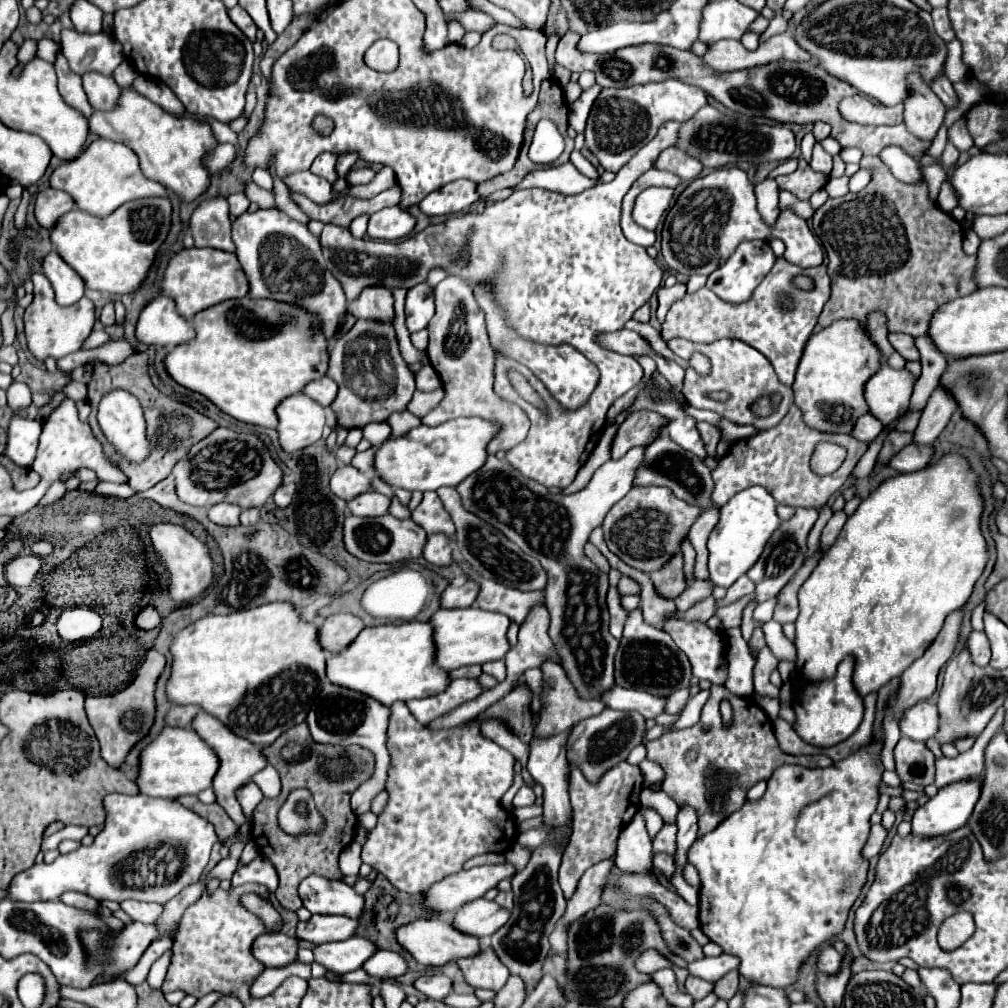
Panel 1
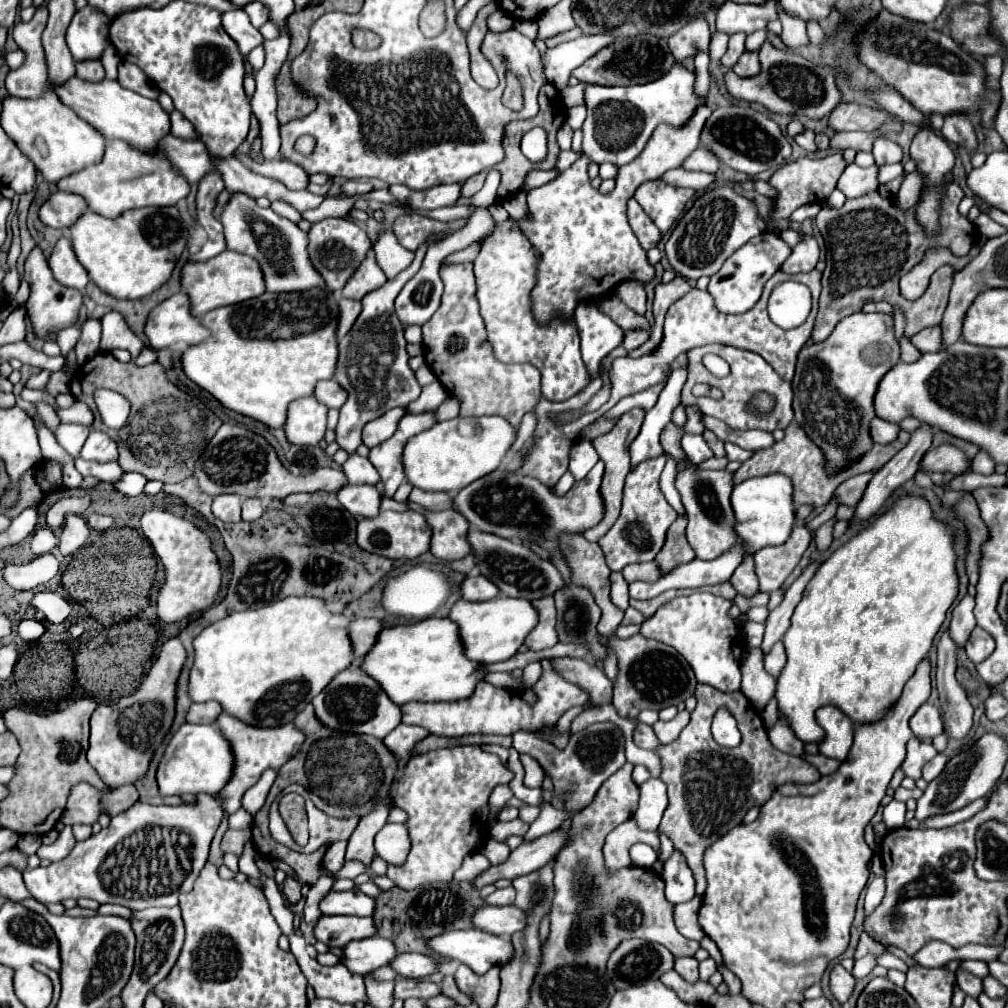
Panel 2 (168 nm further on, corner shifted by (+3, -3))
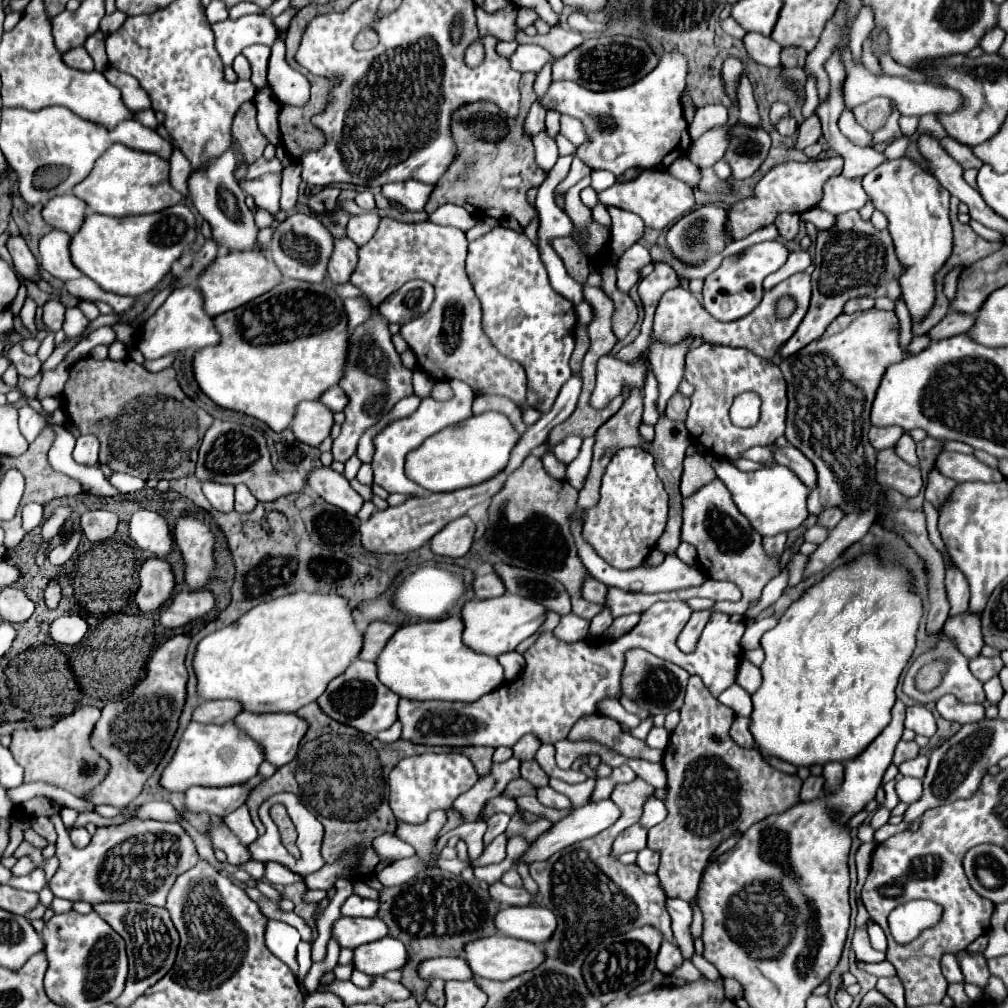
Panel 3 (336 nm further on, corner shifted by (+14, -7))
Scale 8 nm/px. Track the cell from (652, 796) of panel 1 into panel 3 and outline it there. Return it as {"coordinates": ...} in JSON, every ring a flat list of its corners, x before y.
{"coordinates":[[642,849,640,853,638,853,638,859,636,859,636,863,642,867,642,871,646,871,646,873,656,873,658,871,658,865,660,865,660,855,656,853,656,851,652,851,652,849]]}

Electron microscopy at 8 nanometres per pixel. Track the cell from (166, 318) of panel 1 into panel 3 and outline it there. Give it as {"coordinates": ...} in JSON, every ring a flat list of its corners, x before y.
{"coordinates":[[194,285,178,287,170,293,164,305,146,321,138,341,138,349,146,359,160,359,168,353,178,353,186,349,202,349,220,343,220,335,214,327,214,319,206,315,202,305,202,293]]}

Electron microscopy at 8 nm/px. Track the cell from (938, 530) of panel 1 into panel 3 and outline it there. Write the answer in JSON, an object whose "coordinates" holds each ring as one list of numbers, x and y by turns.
{"coordinates":[[872,553,862,555,856,561,852,561,850,565,832,571,820,583,810,587,796,603,790,605,790,609,780,617,780,623,762,635,762,641,760,641,762,649,766,653,766,659,760,667,762,685,752,695,754,711,750,715,750,731,752,731,754,743,756,743,756,749,760,751,760,755,776,757,776,759,792,763,796,767,826,765,830,761,846,763,846,761,858,757,874,741,874,737,890,723,890,709,896,703,896,685,898,685,902,669,908,665,908,659,912,657,912,651,916,647,916,631,918,631,920,619,922,619,922,603,920,603,920,597,914,595,908,587,908,573,902,569,892,569,888,565,882,565,880,559]]}

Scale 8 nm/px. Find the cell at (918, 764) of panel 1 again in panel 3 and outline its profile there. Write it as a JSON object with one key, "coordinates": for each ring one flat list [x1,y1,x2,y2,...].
{"coordinates":[[898,741,896,751,894,751,894,765,900,765,902,761,916,757,918,751,920,751,920,747,916,745,916,741]]}

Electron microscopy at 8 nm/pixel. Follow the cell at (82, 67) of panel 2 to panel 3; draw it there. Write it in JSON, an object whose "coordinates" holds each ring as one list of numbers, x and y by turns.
{"coordinates":[[84,47,66,51,66,53,62,55,62,59,64,59,64,63,66,63,68,67,80,69,80,71,92,71,92,69,94,69,94,61,92,61,92,57,86,53]]}

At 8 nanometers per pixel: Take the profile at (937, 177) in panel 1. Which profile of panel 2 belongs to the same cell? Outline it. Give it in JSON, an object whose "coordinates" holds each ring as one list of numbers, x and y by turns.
{"coordinates":[[897,163,897,165,883,165,883,167,879,167,877,181,879,181,879,185,885,185,885,183,897,179,897,177,903,177,903,175,905,175,905,169,903,169,901,163]]}

